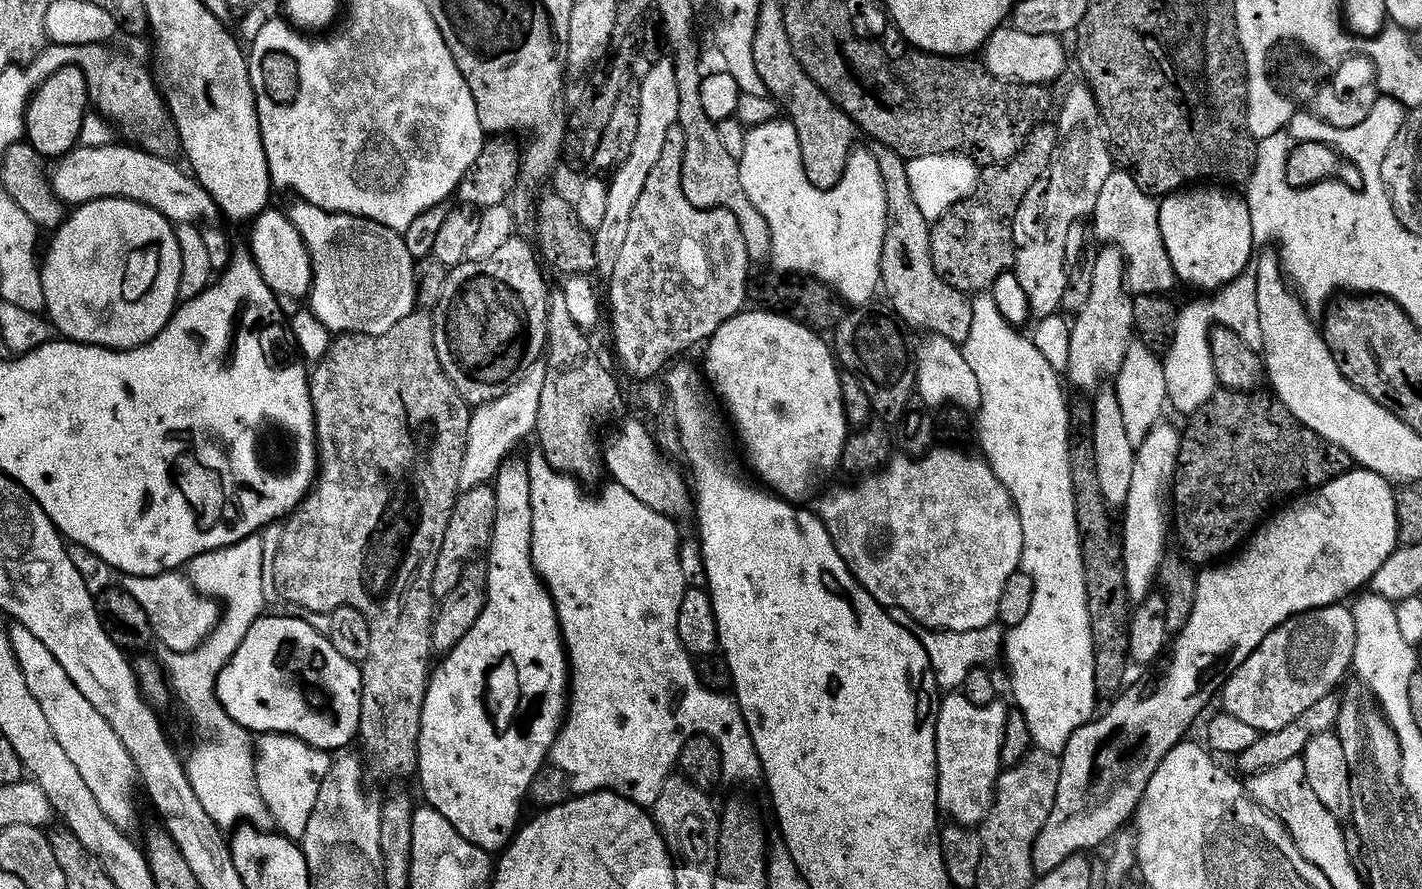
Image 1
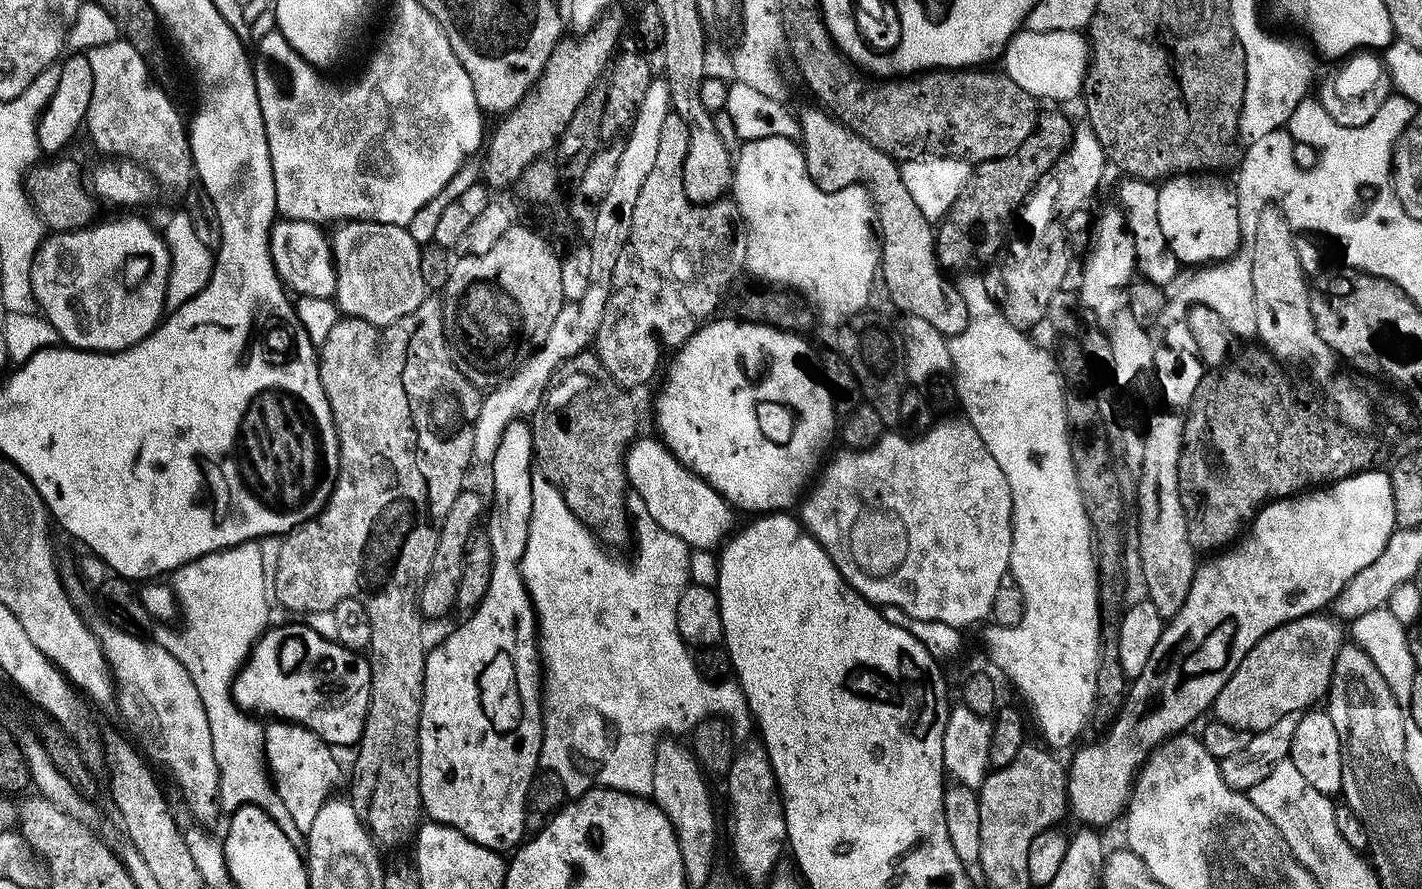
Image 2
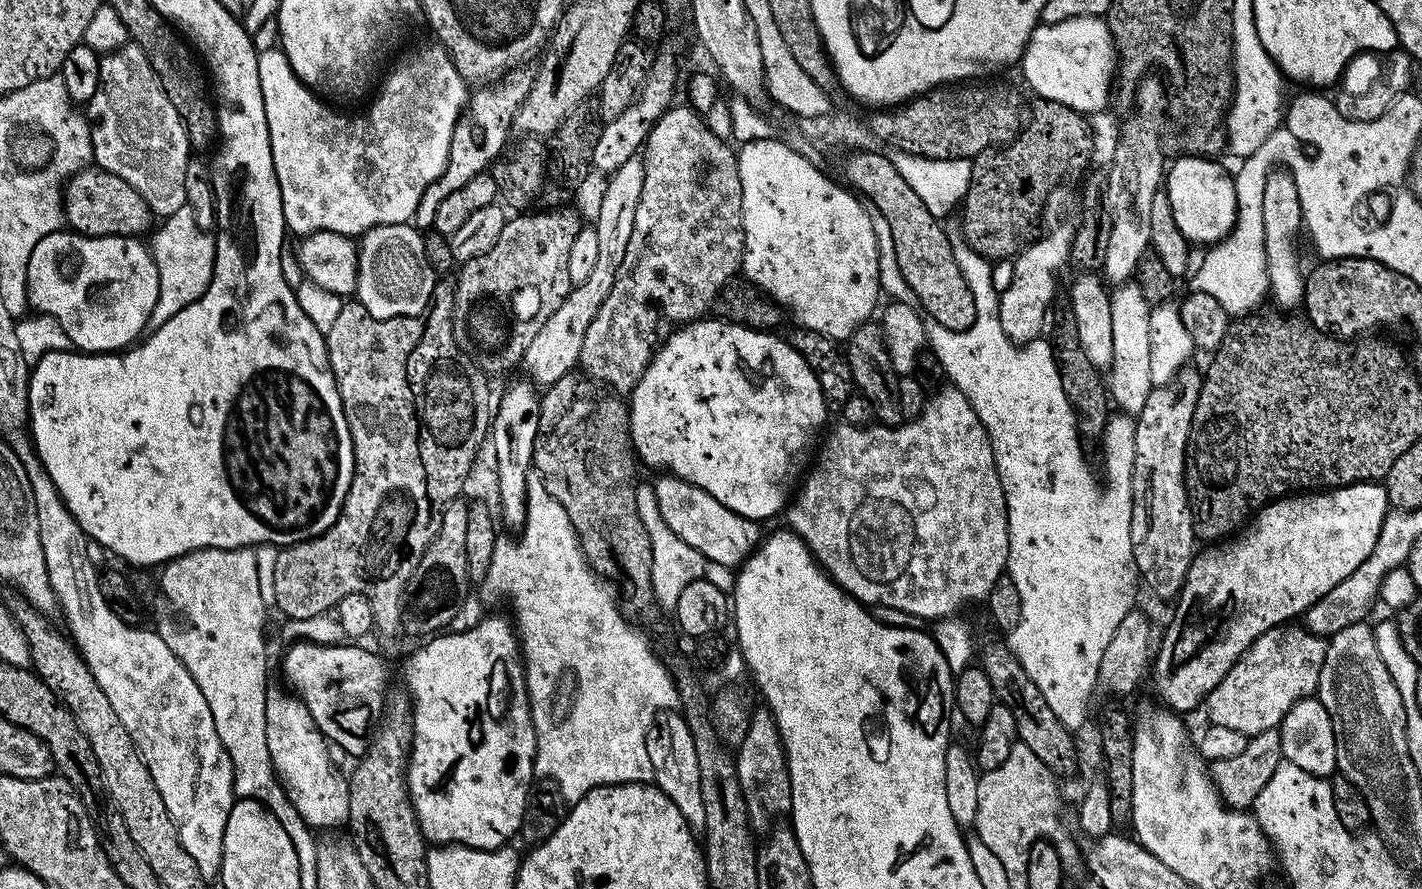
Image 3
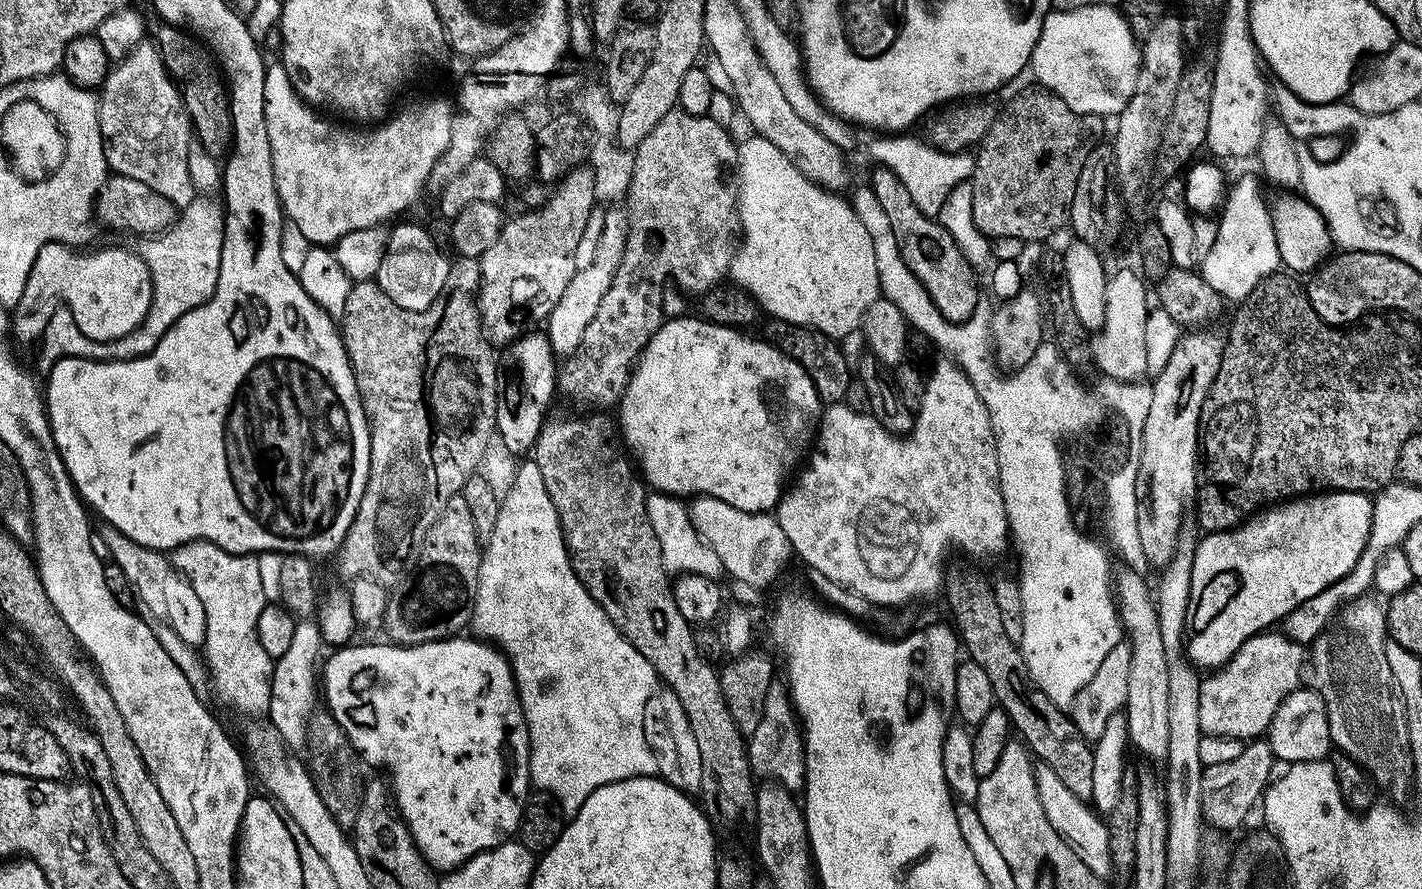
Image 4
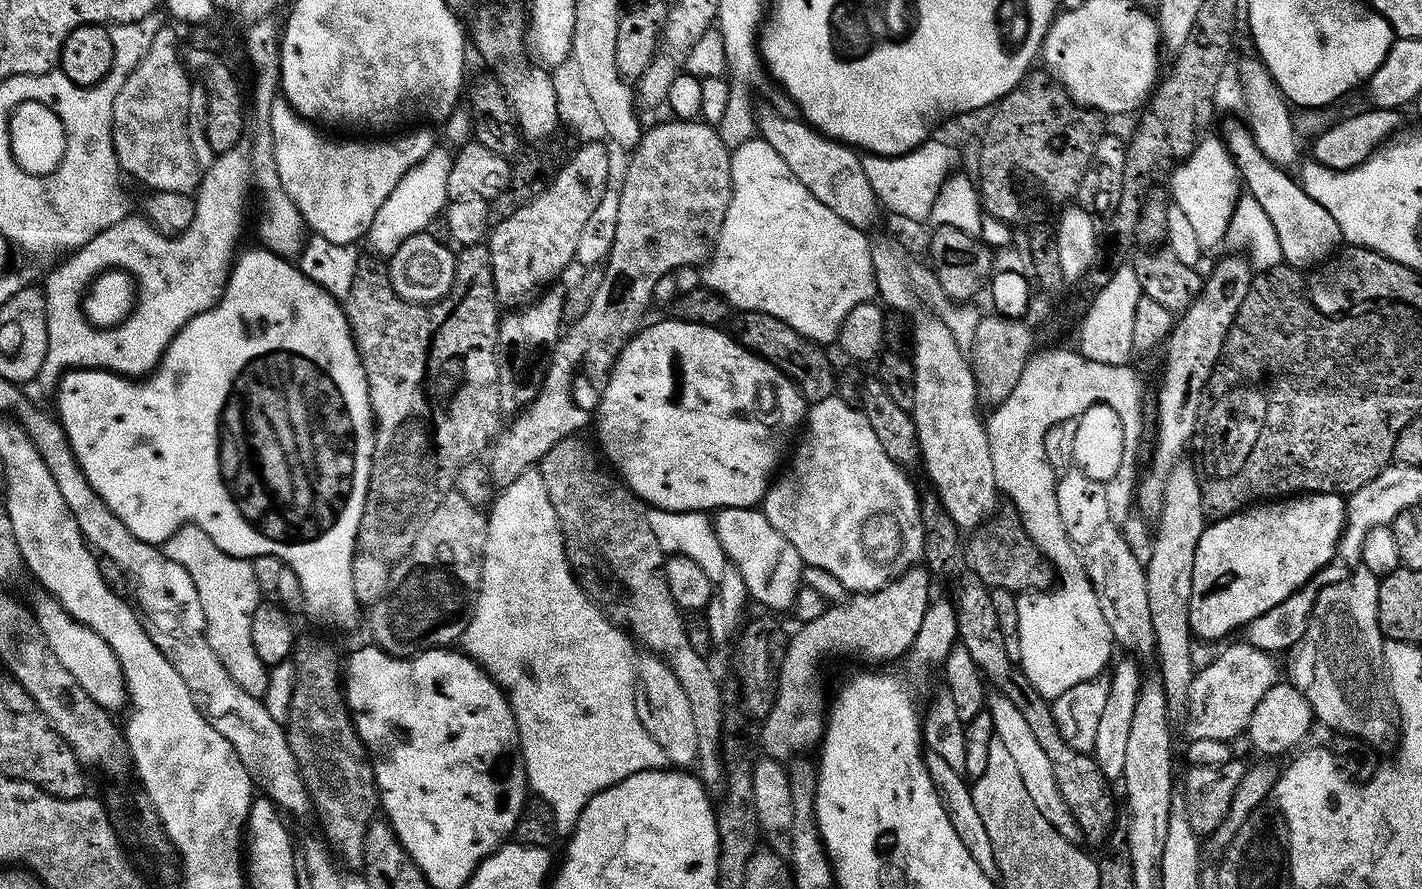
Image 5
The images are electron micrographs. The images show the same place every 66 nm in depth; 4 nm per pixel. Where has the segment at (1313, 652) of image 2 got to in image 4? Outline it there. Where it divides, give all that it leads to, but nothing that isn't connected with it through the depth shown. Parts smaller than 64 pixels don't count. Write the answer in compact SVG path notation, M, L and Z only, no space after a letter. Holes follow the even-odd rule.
M1265 630L1258 636L1252 636L1243 644L1243 646L1228 659L1223 666L1215 669L1211 674L1205 675L1200 681L1200 693L1198 694L1198 722L1200 728L1205 736L1226 736L1234 738L1235 740L1243 740L1245 742L1251 741L1253 738L1260 738L1265 735L1271 720L1275 715L1276 709L1282 704L1283 700L1290 695L1290 693L1301 687L1302 680L1300 680L1300 671L1306 668L1306 648L1305 645L1299 644L1288 636L1281 634L1276 630Z

